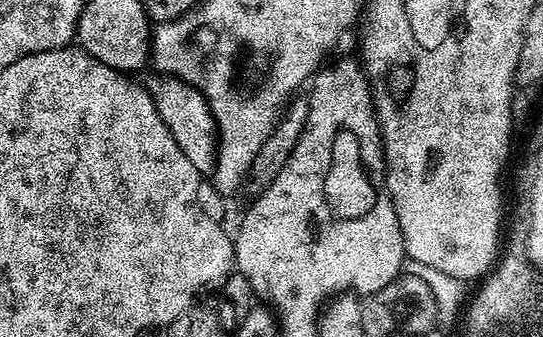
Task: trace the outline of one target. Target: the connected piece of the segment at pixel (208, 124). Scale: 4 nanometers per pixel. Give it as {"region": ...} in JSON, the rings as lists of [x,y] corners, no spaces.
{"region":[[[166,77],[154,84],[149,84],[155,108],[166,127],[174,136],[174,141],[190,160],[190,165],[198,169],[201,176],[210,177],[217,165],[218,127],[209,107],[208,99],[203,90],[187,83],[180,78]]]}

